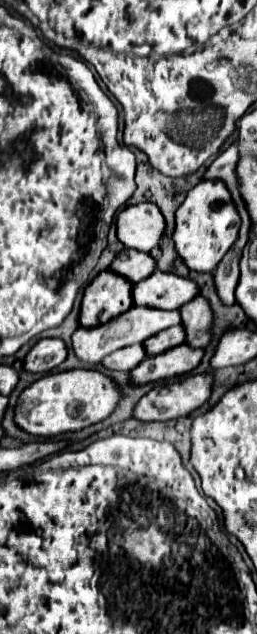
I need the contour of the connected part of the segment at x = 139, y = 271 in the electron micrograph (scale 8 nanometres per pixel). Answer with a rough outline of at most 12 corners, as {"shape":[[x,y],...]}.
{"shape":[[124,249],[110,269],[132,283],[156,271],[150,253]]}

